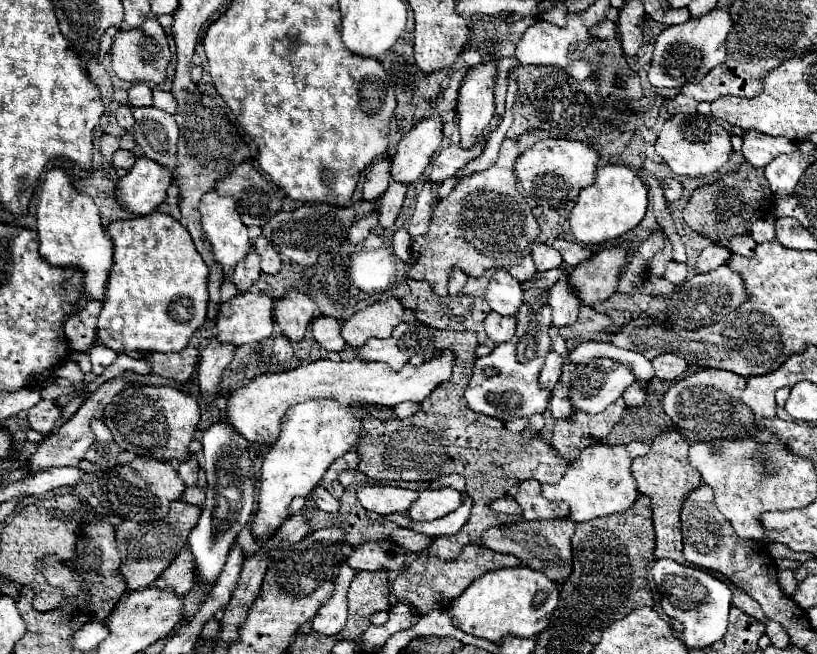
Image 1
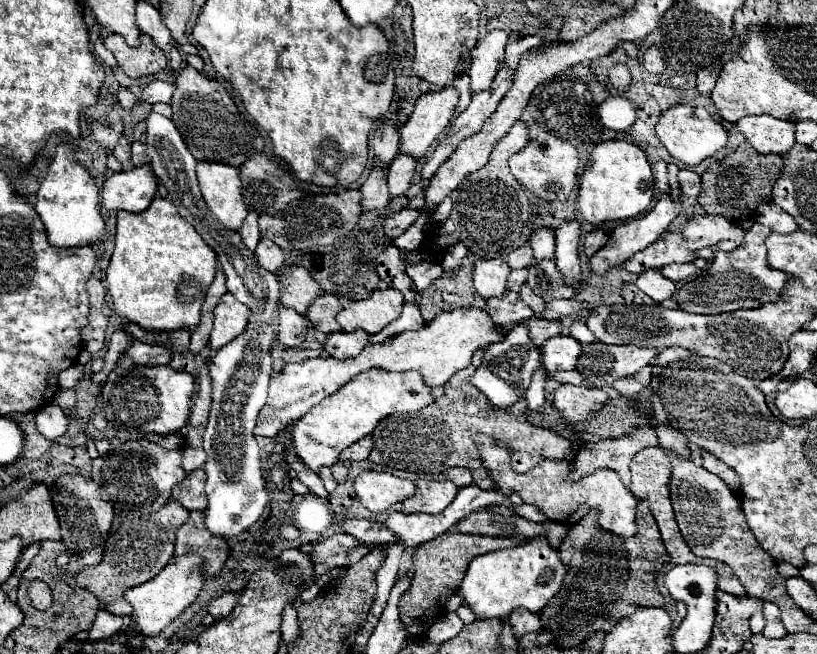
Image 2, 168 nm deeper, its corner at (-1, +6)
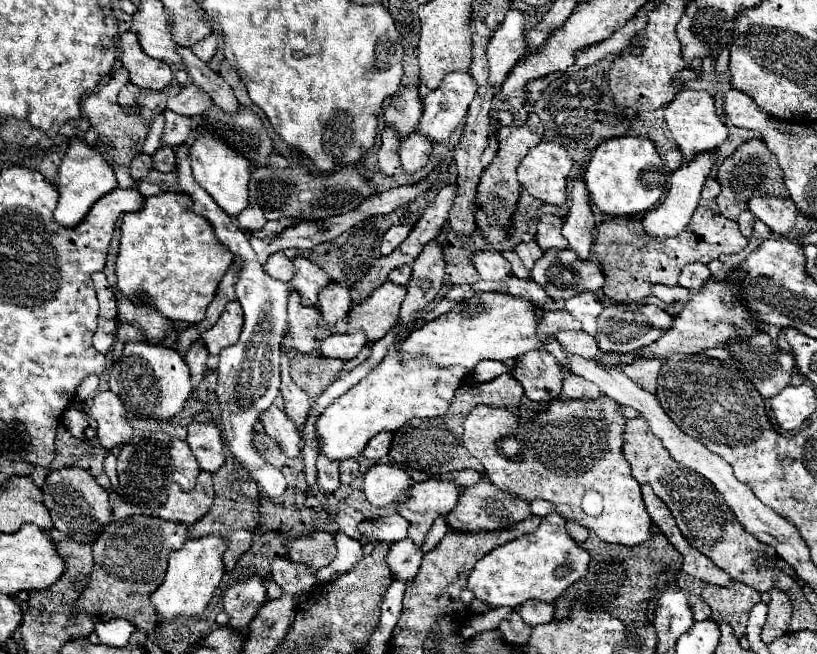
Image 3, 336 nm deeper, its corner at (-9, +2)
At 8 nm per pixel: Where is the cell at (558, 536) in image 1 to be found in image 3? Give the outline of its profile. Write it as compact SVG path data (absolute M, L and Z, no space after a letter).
M485 475L481 477L481 481L473 487L467 487L461 491L459 497L459 505L447 513L447 523L451 529L455 531L469 531L469 533L477 533L477 531L499 531L499 529L507 529L513 527L525 519L531 517L529 511L529 503L523 499L517 499L515 495L509 495L505 491L499 491Z

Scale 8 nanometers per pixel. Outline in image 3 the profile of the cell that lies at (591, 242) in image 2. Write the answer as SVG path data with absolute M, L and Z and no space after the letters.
M697 207L685 231L665 241L653 241L653 239L649 241L649 237L643 235L643 227L639 219L617 217L613 221L603 221L597 227L593 255L603 265L603 273L605 273L605 283L601 291L617 303L631 303L649 297L651 285L655 283L663 283L671 287L677 285L679 271L685 265L689 263L707 265L719 255L739 253L741 249L747 247L747 243L749 239L741 235L739 225L735 221L729 221L713 213L709 207Z

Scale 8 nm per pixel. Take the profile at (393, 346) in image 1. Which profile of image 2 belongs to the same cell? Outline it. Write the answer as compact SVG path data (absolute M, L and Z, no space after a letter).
M363 331L331 333L329 339L325 341L323 349L327 351L327 355L331 355L335 359L347 359L347 357L359 355L359 351L363 351L363 347L369 343L367 339L369 339L369 335Z

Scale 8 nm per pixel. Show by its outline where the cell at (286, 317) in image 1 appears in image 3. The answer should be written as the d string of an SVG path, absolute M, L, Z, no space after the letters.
M295 257L293 265L295 275L291 279L291 287L301 295L301 303L311 307L317 303L319 291L329 283L327 273L303 257Z

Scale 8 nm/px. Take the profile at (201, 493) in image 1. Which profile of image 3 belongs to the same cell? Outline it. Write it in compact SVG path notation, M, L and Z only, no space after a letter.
M201 471L197 477L197 487L193 491L183 493L177 485L171 485L167 501L155 509L155 515L165 521L179 521L191 525L211 509L213 499L215 491L211 473Z

